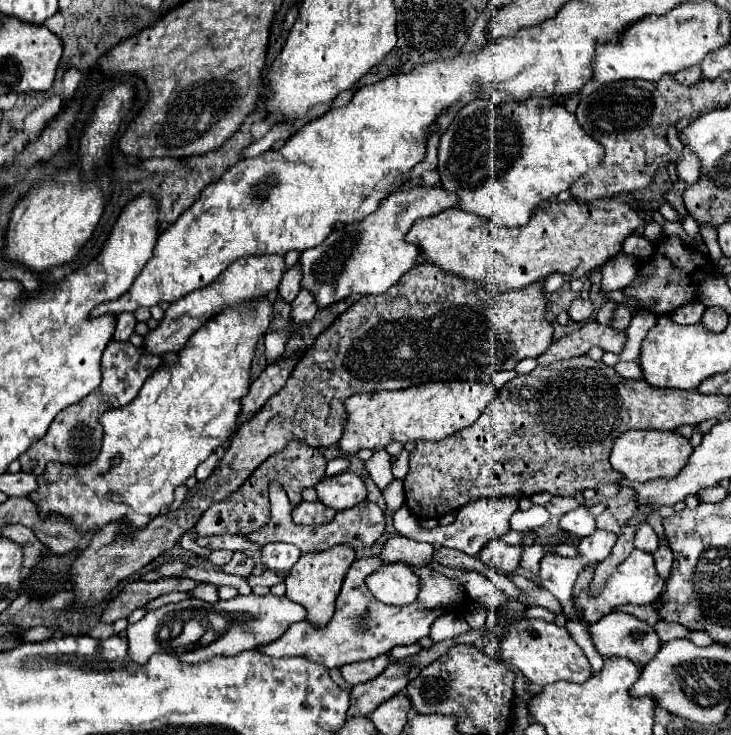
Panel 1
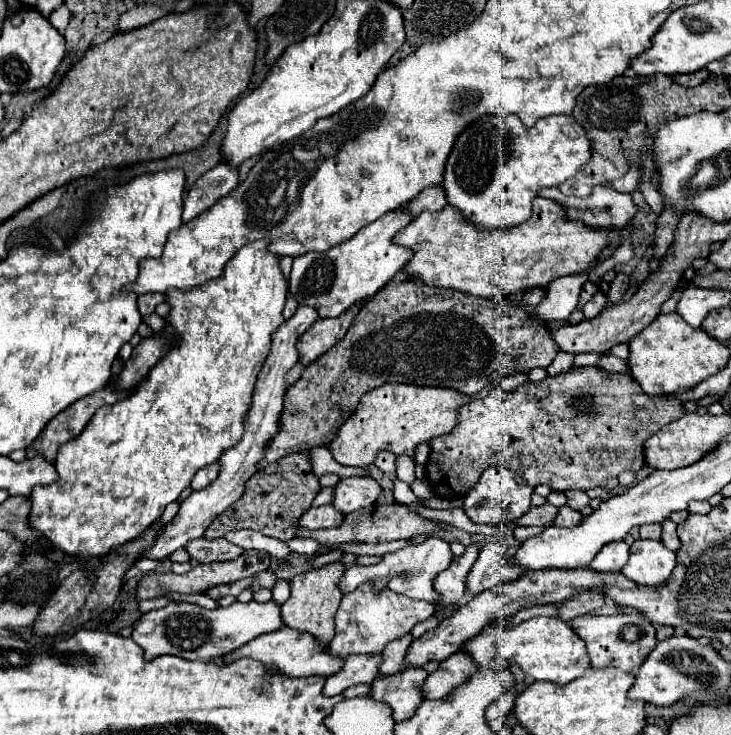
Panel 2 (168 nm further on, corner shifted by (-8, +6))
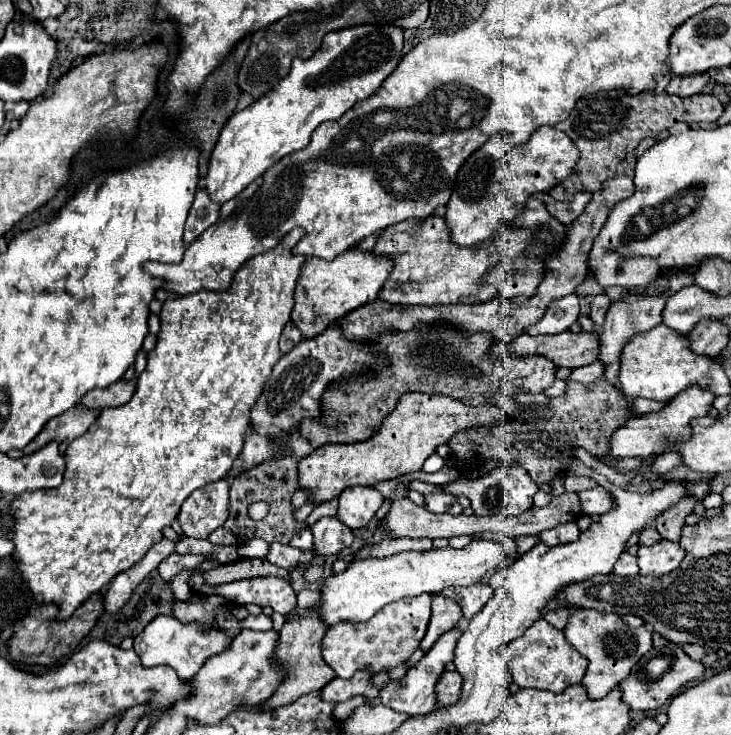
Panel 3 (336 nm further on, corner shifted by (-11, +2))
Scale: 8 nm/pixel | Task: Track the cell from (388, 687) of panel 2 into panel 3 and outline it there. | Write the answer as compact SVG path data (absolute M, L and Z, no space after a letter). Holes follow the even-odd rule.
M453 628L453 630L445 632L445 634L435 642L435 646L433 646L413 668L407 670L407 674L405 674L403 678L399 678L399 680L389 680L389 682L381 688L381 692L379 692L381 702L387 704L389 708L397 710L397 712L407 714L407 716L429 714L429 712L435 708L435 704L437 704L437 700L435 700L435 682L437 682L437 678L441 676L445 664L453 660L455 642L459 640L459 636L461 636L461 630L459 630L459 628Z

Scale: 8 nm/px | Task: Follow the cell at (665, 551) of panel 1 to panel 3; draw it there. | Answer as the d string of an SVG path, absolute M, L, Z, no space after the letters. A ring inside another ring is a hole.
M683 498L683 502L677 502L673 510L667 510L663 516L655 520L655 528L659 534L669 542L679 542L681 528L685 526L685 516L693 512L693 506L697 502L693 498Z

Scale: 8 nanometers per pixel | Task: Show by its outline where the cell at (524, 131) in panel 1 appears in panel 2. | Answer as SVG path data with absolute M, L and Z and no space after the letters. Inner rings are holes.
M484 116L478 122L470 124L460 138L456 140L452 154L446 162L446 172L444 172L444 192L450 202L450 206L458 208L460 214L480 226L480 228L512 228L522 222L526 222L532 214L532 200L538 194L540 188L546 186L558 186L576 172L580 172L586 162L592 158L590 152L590 140L586 138L584 130L570 118L570 116L548 116L540 118L536 126L524 128L520 118L512 116Z

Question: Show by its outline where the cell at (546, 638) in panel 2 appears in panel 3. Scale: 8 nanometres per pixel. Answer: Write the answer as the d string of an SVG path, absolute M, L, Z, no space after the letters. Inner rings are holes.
M543 618L533 622L523 636L503 644L499 648L499 654L507 660L507 666L511 668L513 682L519 688L539 688L539 690L551 690L551 692L563 692L571 684L583 682L585 670L587 670L587 658L583 658L567 640L565 634L549 626Z

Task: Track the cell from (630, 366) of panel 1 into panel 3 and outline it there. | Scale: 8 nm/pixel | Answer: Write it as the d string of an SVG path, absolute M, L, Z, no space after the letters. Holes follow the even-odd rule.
M597 360L597 362L593 362L593 364L585 366L585 368L573 370L571 376L569 376L569 380L577 380L581 384L591 384L591 382L599 380L603 374L605 374L605 366L603 366L603 362Z

